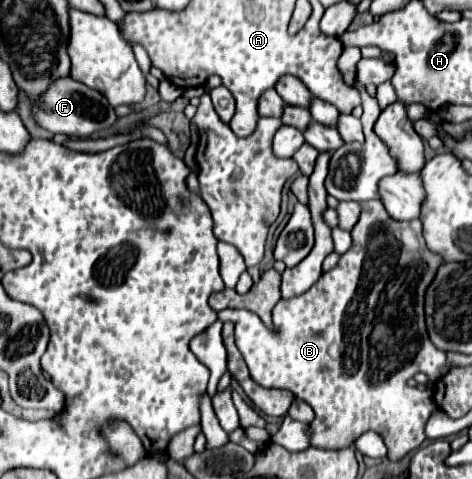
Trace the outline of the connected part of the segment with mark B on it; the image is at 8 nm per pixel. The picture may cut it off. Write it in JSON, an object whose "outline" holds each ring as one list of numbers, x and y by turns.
{"outline":[[373,200,373,202,361,202,361,220,357,220,357,226,353,226,351,230,351,238,353,238,353,246,341,254,339,262,335,264,335,268,331,268,329,272,323,272,321,278,303,294,303,296,297,296,297,298,291,298,291,300,279,300,277,306,273,308,273,324,275,324,275,332,267,330,265,324,261,322,261,318,249,310,233,310,233,308,227,308,227,310,221,310,217,312,217,318,221,322,233,322,235,324,235,344,251,372,251,378,265,386,265,388,285,388,285,390,291,390,297,398,303,398,305,402,309,402,315,410,315,418,313,422,309,424,309,432,311,432,311,446,315,448,323,448,323,450,341,450,345,446,351,446,363,432,367,430,375,430,377,434,381,434,385,446,387,447,387,458,397,462,401,460,405,454,417,450,423,440,425,440,425,422,429,420,431,412,435,410,435,402,433,402,433,394,431,392,423,392,423,390,417,390,417,388,411,388,407,386,407,380,415,374,415,372,425,372,429,374,431,378,437,378,441,376,441,366,445,366,445,352,437,350,433,346,433,342,429,340,427,336,427,330,425,330,425,314,423,314,423,296,425,296,425,290,427,286,431,284,437,268,443,264,441,256,433,254,427,250,425,246,425,240,421,238,421,222,419,220,411,220,411,222,395,222,383,208,381,200]]}

